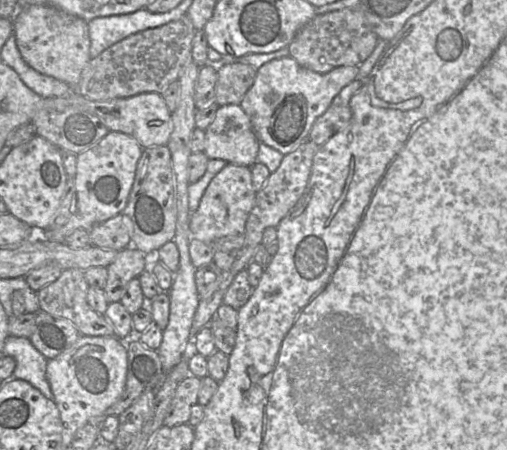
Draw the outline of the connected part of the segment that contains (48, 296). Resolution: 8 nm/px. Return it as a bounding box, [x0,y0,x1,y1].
[37,269,114,336]

